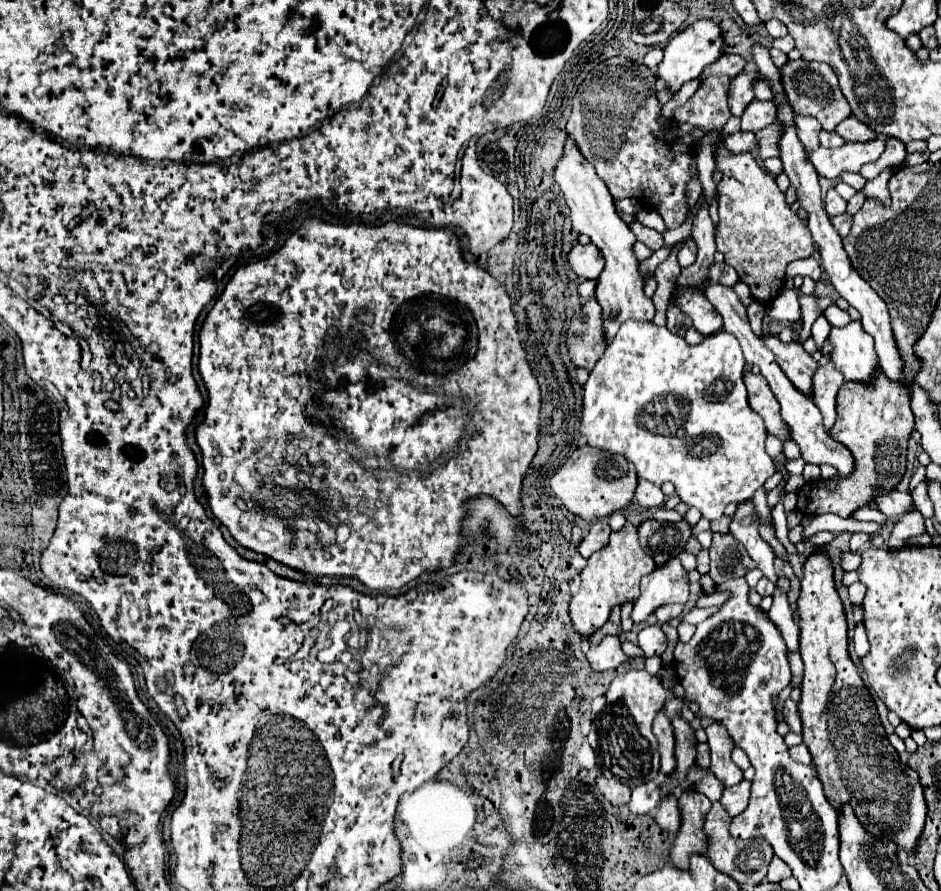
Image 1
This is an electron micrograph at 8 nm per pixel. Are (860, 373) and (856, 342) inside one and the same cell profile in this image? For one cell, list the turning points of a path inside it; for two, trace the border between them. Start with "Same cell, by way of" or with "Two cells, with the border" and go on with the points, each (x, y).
Same cell, by way of (859, 358)

